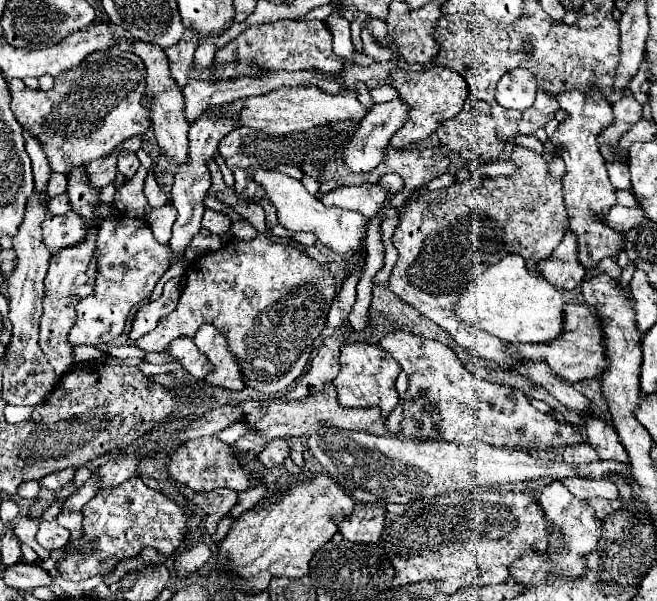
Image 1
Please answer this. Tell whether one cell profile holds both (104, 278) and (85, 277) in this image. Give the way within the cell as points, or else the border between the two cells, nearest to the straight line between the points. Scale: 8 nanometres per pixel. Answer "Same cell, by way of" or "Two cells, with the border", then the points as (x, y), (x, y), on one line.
Two cells, with the border (76, 316), (75, 307), (77, 303), (87, 297), (87, 295), (91, 295), (95, 288), (97, 264), (94, 258), (94, 250), (96, 250), (96, 238)

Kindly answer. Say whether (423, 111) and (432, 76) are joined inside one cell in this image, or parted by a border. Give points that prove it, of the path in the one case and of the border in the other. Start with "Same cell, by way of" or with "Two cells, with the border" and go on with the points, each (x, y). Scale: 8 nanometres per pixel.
Same cell, by way of (425, 93)

